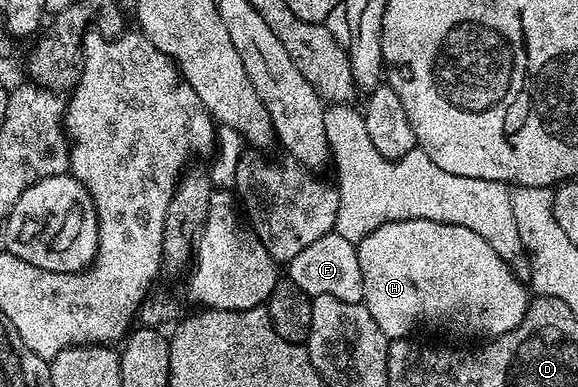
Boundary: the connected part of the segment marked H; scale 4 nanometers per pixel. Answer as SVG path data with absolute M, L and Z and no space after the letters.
M426 219L391 221L367 233L356 249L359 269L363 269L365 278L363 302L388 340L412 336L420 323L438 323L449 331L473 331L477 327L477 315L481 315L481 331L485 337L502 335L523 321L531 302L530 288L505 264L503 257L479 233L471 233L471 229L459 225Z

